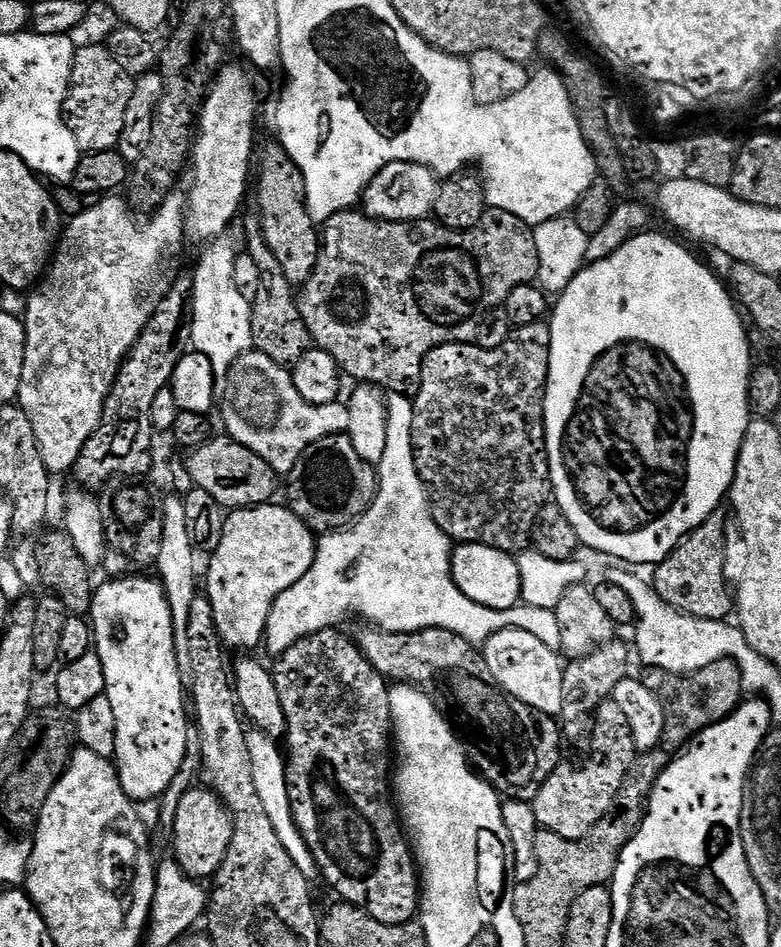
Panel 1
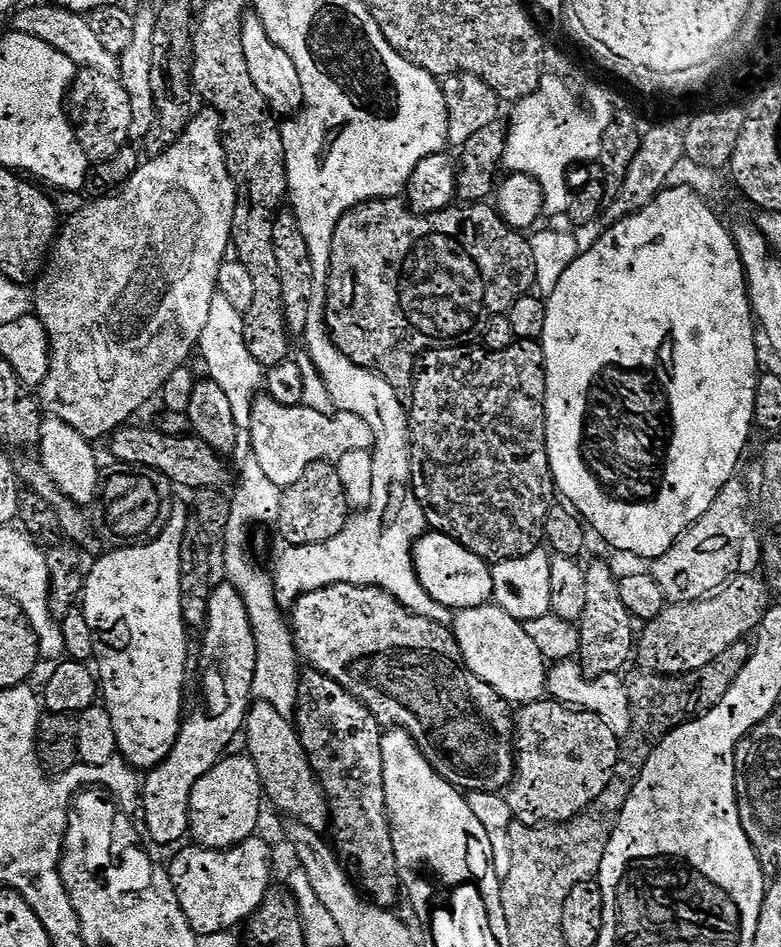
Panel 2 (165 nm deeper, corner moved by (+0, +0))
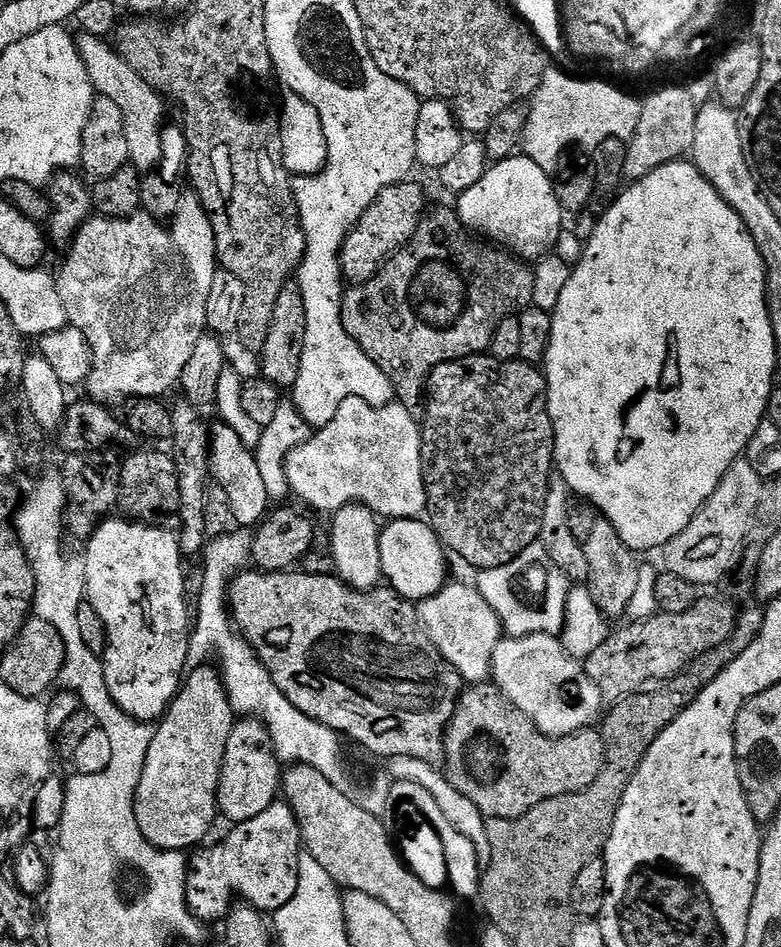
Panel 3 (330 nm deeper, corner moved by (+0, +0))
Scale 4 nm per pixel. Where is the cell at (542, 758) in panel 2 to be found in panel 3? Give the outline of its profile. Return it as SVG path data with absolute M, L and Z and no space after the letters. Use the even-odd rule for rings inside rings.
M485 682L469 687L456 704L456 713L448 724L448 735L444 738L446 775L458 790L474 802L486 818L494 820L517 820L538 802L558 798L562 794L574 794L586 790L604 765L604 737L599 731L585 730L562 738L542 734L499 690Z

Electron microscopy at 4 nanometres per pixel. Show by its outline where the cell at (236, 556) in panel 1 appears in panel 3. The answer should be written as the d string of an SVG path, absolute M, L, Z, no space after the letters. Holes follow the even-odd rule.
M196 666L187 673L180 691L168 705L167 712L155 725L156 733L150 742L148 761L136 791L136 817L142 834L156 848L164 852L184 852L203 845L209 839L208 831L218 820L218 782L224 765L226 742L230 742L232 725L238 719L228 701L221 673L212 666Z

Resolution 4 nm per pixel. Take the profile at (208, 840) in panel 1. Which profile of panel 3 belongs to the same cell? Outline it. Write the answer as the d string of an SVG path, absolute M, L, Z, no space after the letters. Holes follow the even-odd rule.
M240 718L232 725L230 742L226 742L226 754L224 765L220 771L220 781L216 797L218 798L218 812L221 817L229 820L229 825L235 826L246 822L250 818L258 818L271 806L277 803L278 793L282 788L282 761L276 754L276 748L272 745L272 739L268 733L268 727L255 718Z

